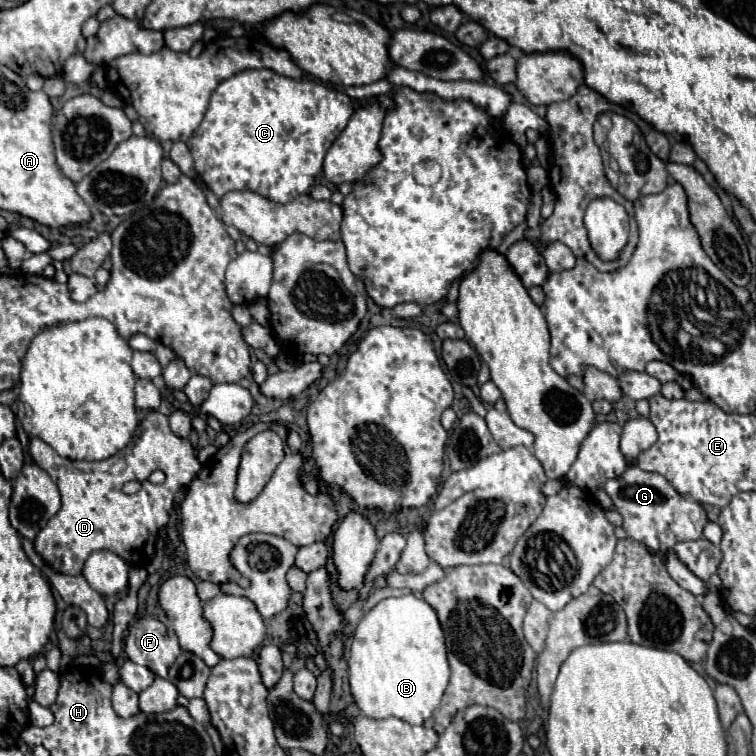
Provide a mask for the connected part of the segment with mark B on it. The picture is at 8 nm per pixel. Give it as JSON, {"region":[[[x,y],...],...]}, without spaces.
{"region":[[[414,594],[386,598],[378,602],[368,614],[364,614],[360,624],[356,626],[348,658],[348,680],[352,698],[364,716],[378,720],[396,716],[414,726],[424,724],[438,708],[442,694],[448,686],[448,678],[450,668],[446,660],[444,634],[434,608],[426,600],[420,600]]]}

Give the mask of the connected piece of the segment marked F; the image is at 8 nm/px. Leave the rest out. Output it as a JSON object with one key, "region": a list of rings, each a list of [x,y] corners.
{"region":[[[144,616],[130,626],[124,650],[134,664],[150,668],[160,678],[168,676],[168,668],[182,652],[176,634],[150,616]]]}

